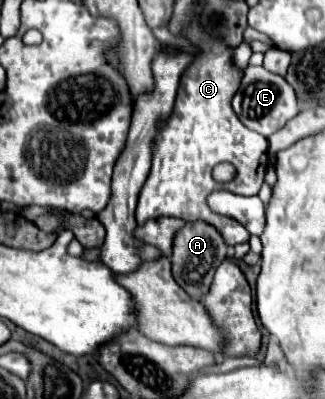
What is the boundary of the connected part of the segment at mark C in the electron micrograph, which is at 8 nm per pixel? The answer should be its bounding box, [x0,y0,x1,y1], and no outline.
[135,20,267,248]

